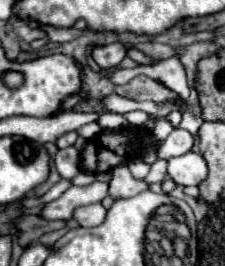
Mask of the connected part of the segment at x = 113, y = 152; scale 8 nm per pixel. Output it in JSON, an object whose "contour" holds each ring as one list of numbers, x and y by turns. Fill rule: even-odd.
{"contour":[[138,128,104,130,82,148,80,170,98,174,120,166,128,158,154,164,158,160,158,140,150,132]]}

